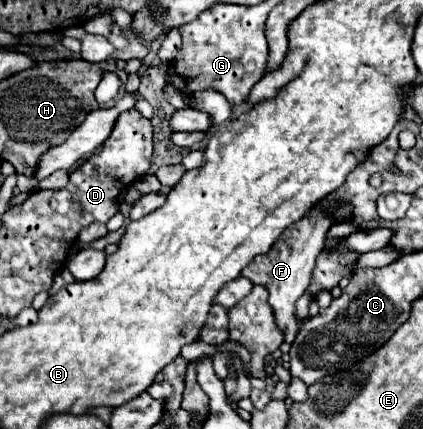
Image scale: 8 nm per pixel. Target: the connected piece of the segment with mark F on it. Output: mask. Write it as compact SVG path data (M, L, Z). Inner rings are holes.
M310 210L304 218L300 218L298 222L294 222L292 226L288 226L280 238L272 244L272 248L266 254L256 256L250 266L246 266L242 270L242 274L252 282L252 284L262 284L268 292L268 304L272 306L274 318L278 328L284 332L284 342L292 344L296 334L298 334L298 316L296 316L296 300L308 290L310 280L312 280L312 272L316 266L316 256L324 250L324 240L326 240L326 232L334 222L328 220L328 214L324 212L316 212Z

